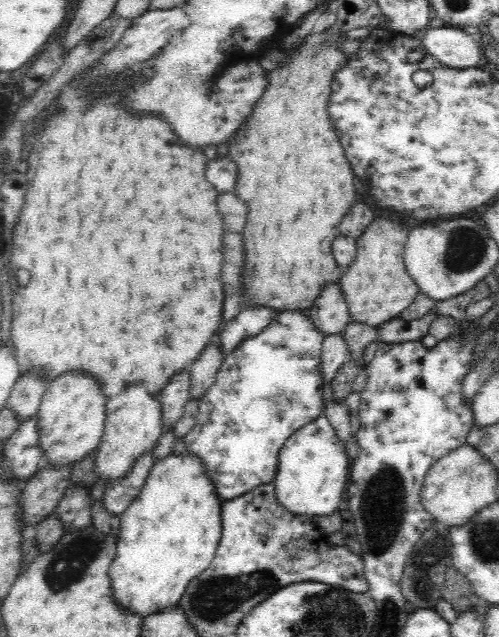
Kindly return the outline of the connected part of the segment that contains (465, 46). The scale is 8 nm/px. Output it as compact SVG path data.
M433 26L422 41L430 55L444 67L468 69L478 66L481 46L469 30L445 26Z

